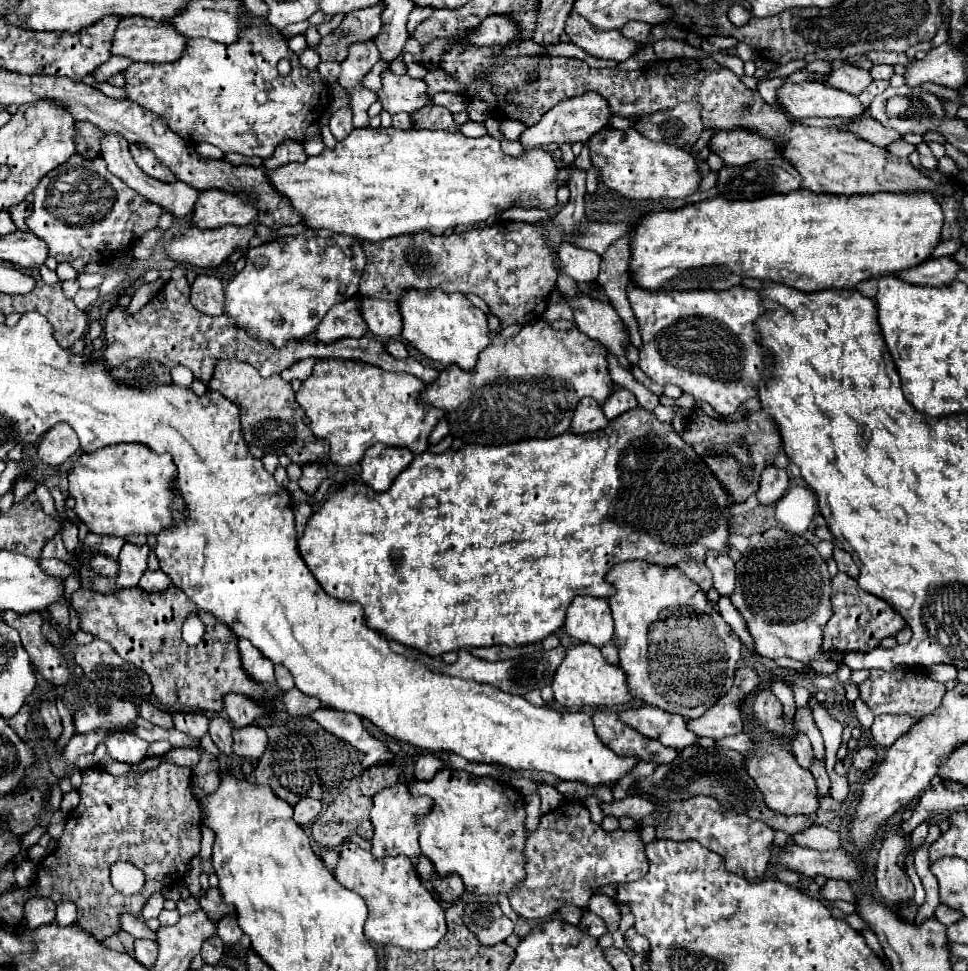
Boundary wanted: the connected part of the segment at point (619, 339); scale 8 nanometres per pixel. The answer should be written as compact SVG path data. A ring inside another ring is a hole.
M588 296L570 300L568 304L574 310L576 326L580 328L580 332L590 336L592 340L596 338L598 342L602 342L610 352L614 352L614 356L618 358L622 368L626 368L630 372L632 364L626 358L626 348L632 346L632 342L630 342L624 322L618 316L618 312L614 310L614 306L608 302L592 300Z

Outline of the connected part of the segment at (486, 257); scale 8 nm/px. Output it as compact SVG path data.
M574 164L566 166L570 172L568 188L570 199L568 204L554 214L548 222L498 222L494 226L484 226L476 230L464 230L454 232L450 236L432 236L428 232L424 234L404 234L404 236L392 236L380 242L360 242L362 250L366 252L366 266L360 280L360 294L370 298L382 298L382 300L398 300L400 294L406 288L442 288L444 292L460 292L460 294L476 294L480 296L490 312L500 320L500 328L490 332L490 342L494 336L498 336L506 326L510 324L530 324L544 316L548 308L548 296L556 284L558 272L554 266L554 260L558 258L560 244L572 244L578 248L592 250L596 254L604 254L604 250L618 240L620 236L631 233L634 221L627 223L600 223L592 222L584 214L584 194L586 194L586 172L582 168L576 168Z

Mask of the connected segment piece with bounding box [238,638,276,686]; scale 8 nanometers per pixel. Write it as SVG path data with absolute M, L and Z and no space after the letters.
M240 638L238 640L238 650L240 650L240 662L244 666L244 672L258 684L274 684L274 662L270 658L264 658L256 646L252 646L248 640Z

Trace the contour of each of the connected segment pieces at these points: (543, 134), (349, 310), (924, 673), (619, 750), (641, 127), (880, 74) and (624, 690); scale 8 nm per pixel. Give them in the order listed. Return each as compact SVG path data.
M596 92L580 94L580 98L568 98L568 102L560 102L560 106L554 106L552 110L548 110L548 114L544 114L538 124L522 132L520 142L524 148L534 148L550 142L556 142L556 144L586 142L592 134L596 134L596 130L602 130L610 118L612 114L608 110L608 104L604 102L604 98L600 98L600 94Z
M350 298L348 302L340 302L332 310L328 310L324 322L320 322L320 326L312 336L316 342L328 344L340 338L360 338L364 334L366 334L366 324L360 316L356 298Z
M910 666L900 670L870 670L868 680L860 684L860 700L874 714L908 714L914 718L924 718L932 714L932 710L940 708L942 696L946 694L946 686L930 678L928 670L922 666Z
M596 710L592 714L596 734L602 742L620 756L634 756L644 762L668 764L676 758L676 750L652 740L644 738L638 730L632 730L628 724L620 722L618 710Z
M694 98L678 104L672 110L662 110L660 114L646 114L644 118L636 120L634 128L648 140L658 140L682 148L692 146L704 128L700 120L700 104Z
M880 64L880 66L872 66L872 76L874 80L890 80L894 76L894 66L888 66L888 64Z
M586 642L566 646L564 662L556 668L556 674L552 678L552 692L554 692L554 700L564 708L580 708L580 706L614 708L632 700L620 666L608 664L602 658L600 648Z

